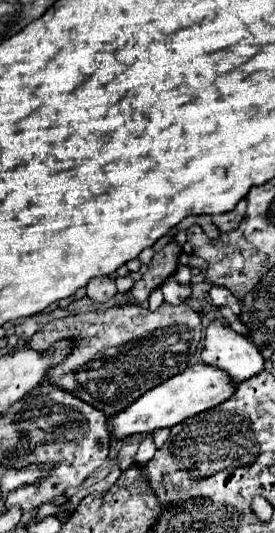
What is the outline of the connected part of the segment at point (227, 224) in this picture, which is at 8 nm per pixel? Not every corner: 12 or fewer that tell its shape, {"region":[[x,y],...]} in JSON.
{"region":[[243,199],[233,211],[215,215],[213,223],[221,233],[233,231],[243,221],[247,209]]}

